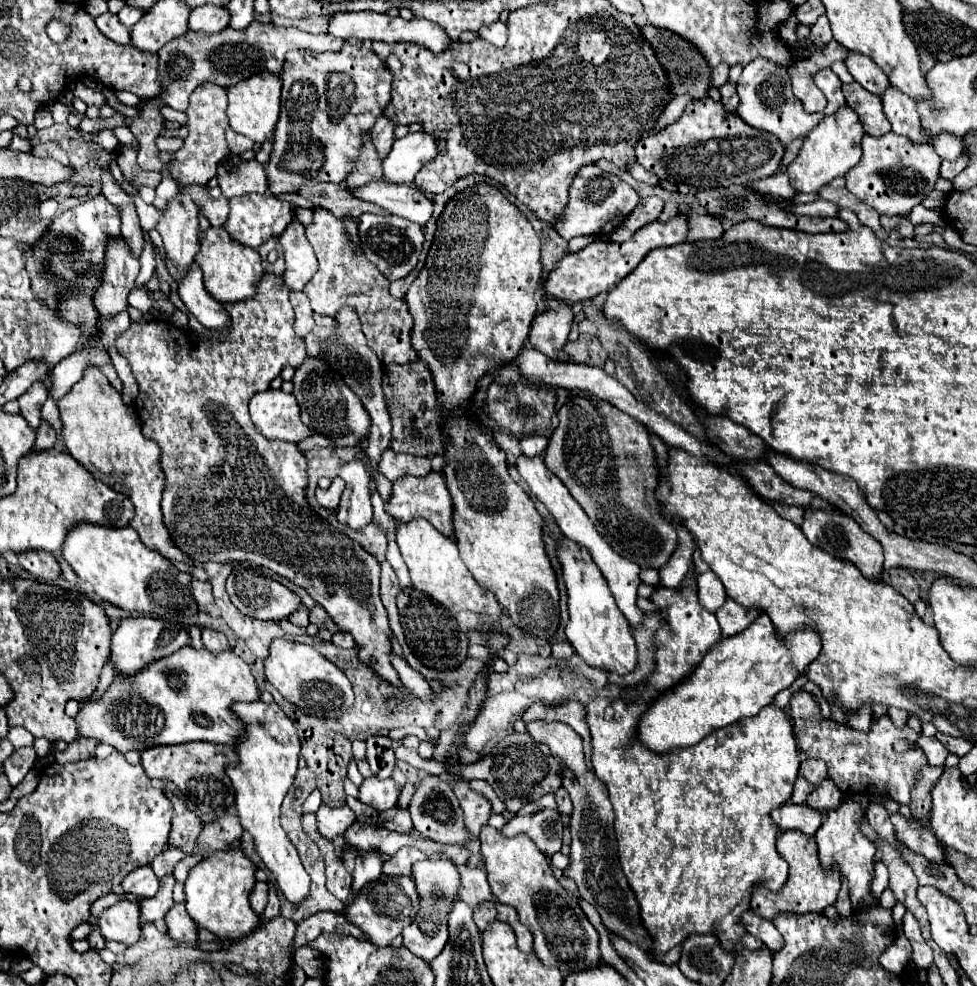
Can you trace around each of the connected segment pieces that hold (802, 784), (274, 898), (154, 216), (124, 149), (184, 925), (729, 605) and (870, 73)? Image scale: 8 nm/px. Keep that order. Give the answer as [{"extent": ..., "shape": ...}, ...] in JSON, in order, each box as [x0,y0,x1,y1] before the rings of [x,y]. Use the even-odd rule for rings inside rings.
[{"extent":[791,777,811,803],"shape":[[[797,777],[797,783],[795,783],[795,789],[793,789],[791,801],[793,803],[805,803],[805,799],[809,797],[809,793],[811,793],[811,783],[805,777]]]},{"extent":[263,881,279,921],"shape":[[[269,881],[269,903],[265,907],[263,919],[269,921],[269,919],[273,919],[277,915],[279,915],[279,895],[277,895],[277,887],[273,885],[273,881]]]},{"extent":[131,197,161,233],"shape":[[[131,197],[131,199],[133,199],[133,203],[135,203],[135,207],[137,207],[139,221],[141,221],[141,229],[143,229],[145,233],[147,233],[147,231],[151,231],[151,229],[157,225],[159,217],[161,217],[159,209],[157,209],[157,207],[153,207],[153,205],[147,205],[141,197]]]},{"extent":[115,145,161,189],"shape":[[[119,145],[115,159],[117,159],[117,165],[123,177],[133,187],[153,187],[155,189],[161,183],[159,171],[141,171],[141,167],[137,165],[137,145]]]},{"extent":[165,903,197,943],"shape":[[[177,903],[169,909],[165,921],[167,921],[167,931],[173,939],[181,941],[181,943],[191,943],[191,941],[197,941],[197,925],[193,925],[193,919],[187,915],[183,915],[183,911],[187,913],[185,909],[185,903]]]},{"extent":[715,599,759,637],"shape":[[[727,599],[715,615],[721,625],[723,637],[731,637],[731,635],[747,629],[759,617],[759,609],[745,609],[743,605],[737,605],[737,601]]]},{"extent":[845,51,889,95],"shape":[[[849,51],[845,65],[847,65],[847,71],[853,75],[853,79],[861,83],[869,93],[881,95],[889,87],[889,79],[871,57],[865,57],[863,53],[857,53],[857,51]]]}]

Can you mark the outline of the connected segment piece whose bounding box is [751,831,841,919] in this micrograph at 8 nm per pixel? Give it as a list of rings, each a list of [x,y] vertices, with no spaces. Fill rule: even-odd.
[[[783,831],[777,839],[777,851],[789,863],[789,879],[777,893],[769,893],[765,887],[755,887],[751,895],[751,909],[755,913],[765,919],[773,919],[779,911],[821,913],[825,907],[835,903],[841,887],[841,877],[837,877],[837,873],[825,873],[825,867],[817,857],[817,843],[813,841],[813,837],[797,831]]]

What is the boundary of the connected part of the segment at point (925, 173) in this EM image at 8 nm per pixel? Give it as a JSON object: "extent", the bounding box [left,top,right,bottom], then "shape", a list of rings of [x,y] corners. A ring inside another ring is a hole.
{"extent":[845,133,941,215],"shape":[[[895,133],[881,137],[865,135],[863,157],[849,173],[845,173],[845,187],[881,215],[909,215],[909,211],[933,191],[935,181],[939,179],[939,167],[941,157],[935,153],[933,145],[913,143]]]}

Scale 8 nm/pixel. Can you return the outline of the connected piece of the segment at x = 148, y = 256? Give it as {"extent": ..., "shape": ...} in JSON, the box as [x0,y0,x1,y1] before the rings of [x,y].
{"extent":[133,241,157,289],"shape":[[[145,241],[143,251],[141,251],[141,257],[139,257],[139,263],[141,263],[141,271],[137,275],[137,285],[133,289],[143,287],[153,277],[153,273],[155,273],[155,265],[157,263],[155,263],[155,249],[153,249],[153,243],[151,241]]]}

